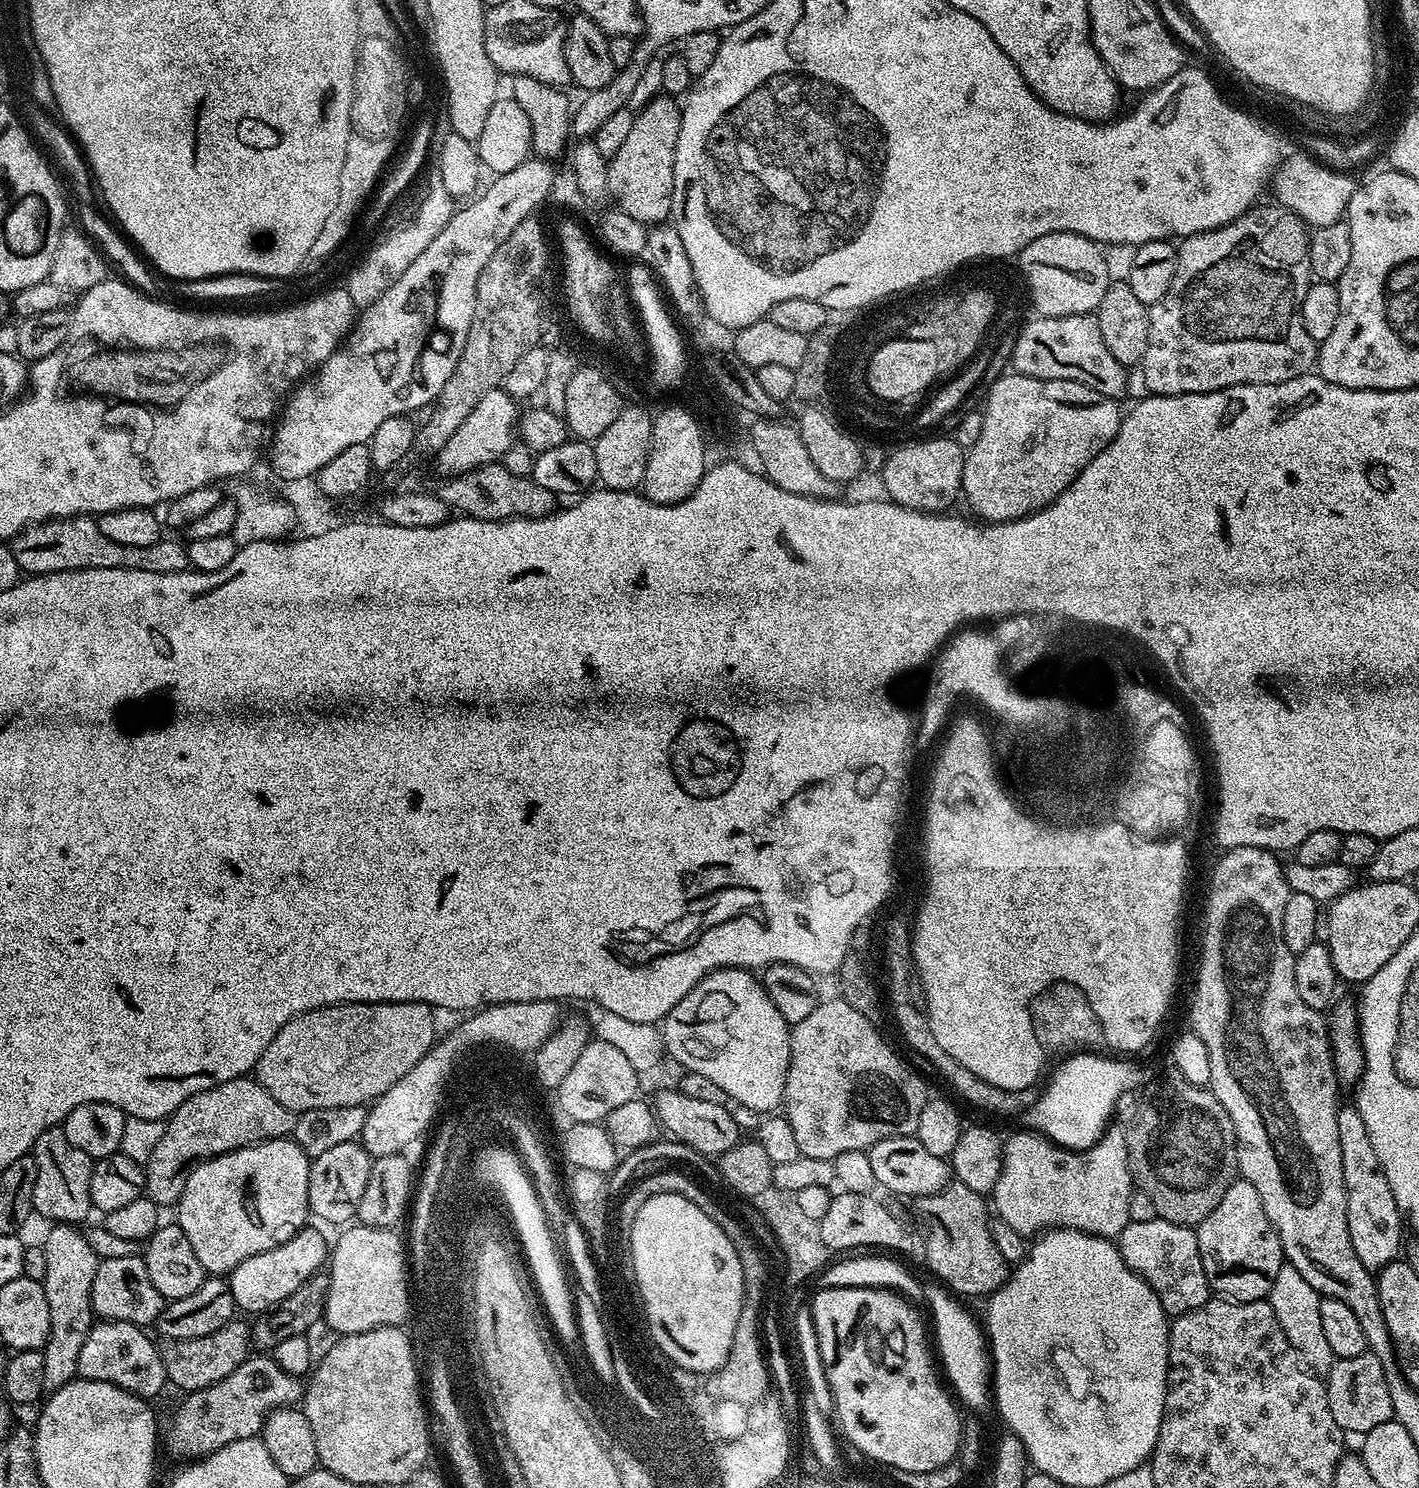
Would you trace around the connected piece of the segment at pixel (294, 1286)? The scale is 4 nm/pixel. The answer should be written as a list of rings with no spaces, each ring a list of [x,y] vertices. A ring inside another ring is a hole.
[[[301,1230],[294,1238],[290,1238],[290,1242],[280,1244],[262,1254],[254,1254],[254,1258],[246,1258],[246,1262],[239,1264],[230,1273],[234,1302],[241,1313],[264,1314],[275,1309],[276,1305],[290,1298],[290,1294],[294,1294],[309,1278],[325,1267],[326,1257],[330,1252],[329,1245],[324,1245],[322,1233],[308,1231]]]

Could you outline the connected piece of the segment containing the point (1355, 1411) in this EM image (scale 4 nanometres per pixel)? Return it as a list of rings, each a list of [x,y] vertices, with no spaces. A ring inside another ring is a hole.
[[[1363,1352],[1358,1354],[1358,1358],[1336,1360],[1326,1373],[1326,1385],[1330,1411],[1345,1434],[1363,1434],[1374,1430],[1374,1426],[1382,1426],[1382,1422],[1392,1419],[1386,1374],[1382,1370],[1382,1362],[1378,1362],[1373,1352]]]

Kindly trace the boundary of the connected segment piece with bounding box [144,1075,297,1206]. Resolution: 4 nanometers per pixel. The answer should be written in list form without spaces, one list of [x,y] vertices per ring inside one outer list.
[[[251,1075],[239,1076],[230,1082],[210,1086],[210,1090],[196,1092],[178,1110],[174,1110],[164,1125],[162,1138],[154,1146],[148,1163],[144,1165],[144,1186],[148,1199],[157,1206],[175,1206],[186,1186],[186,1178],[202,1162],[227,1152],[261,1144],[263,1140],[282,1140],[296,1130],[297,1113],[291,1112],[274,1094],[265,1090]]]

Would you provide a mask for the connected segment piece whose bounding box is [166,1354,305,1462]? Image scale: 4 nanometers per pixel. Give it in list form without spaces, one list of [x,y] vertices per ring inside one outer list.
[[[249,1355],[242,1366],[238,1366],[234,1374],[226,1374],[222,1382],[214,1382],[214,1386],[206,1386],[183,1397],[184,1401],[173,1414],[168,1428],[168,1452],[172,1456],[181,1456],[184,1462],[191,1462],[230,1442],[259,1437],[266,1417],[278,1408],[299,1405],[304,1389],[301,1377],[286,1374],[271,1355]]]

